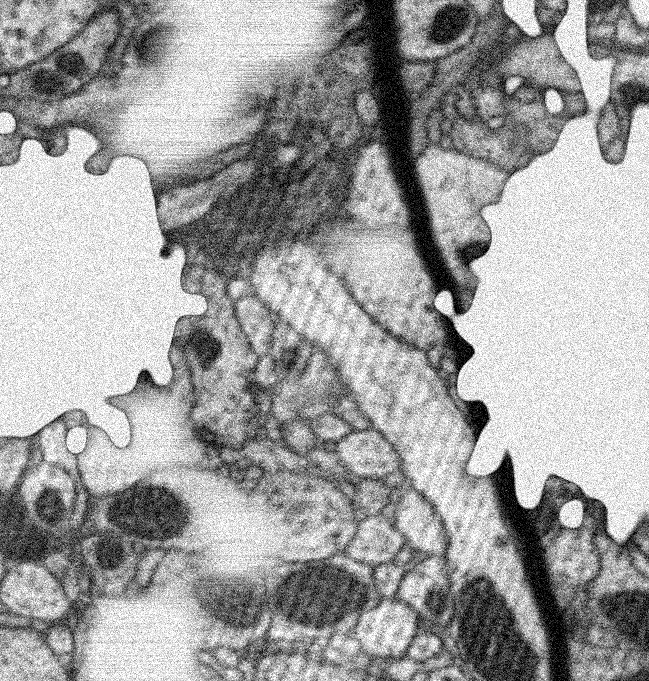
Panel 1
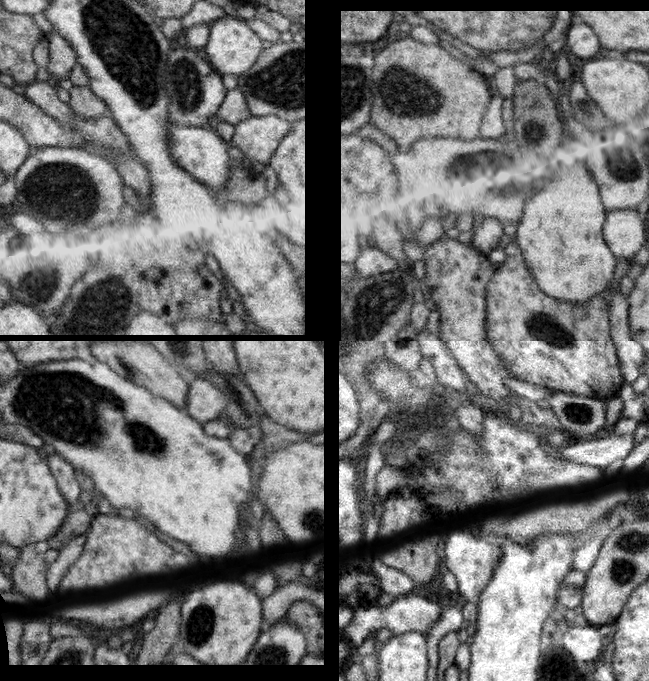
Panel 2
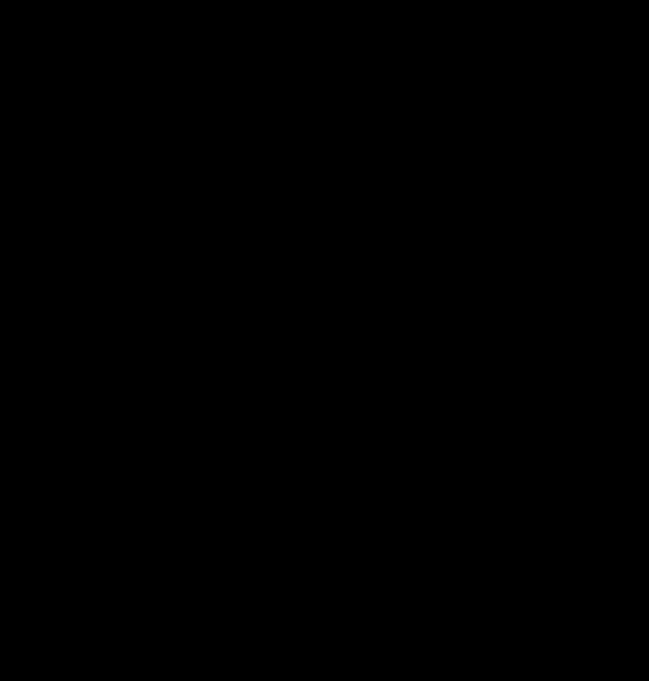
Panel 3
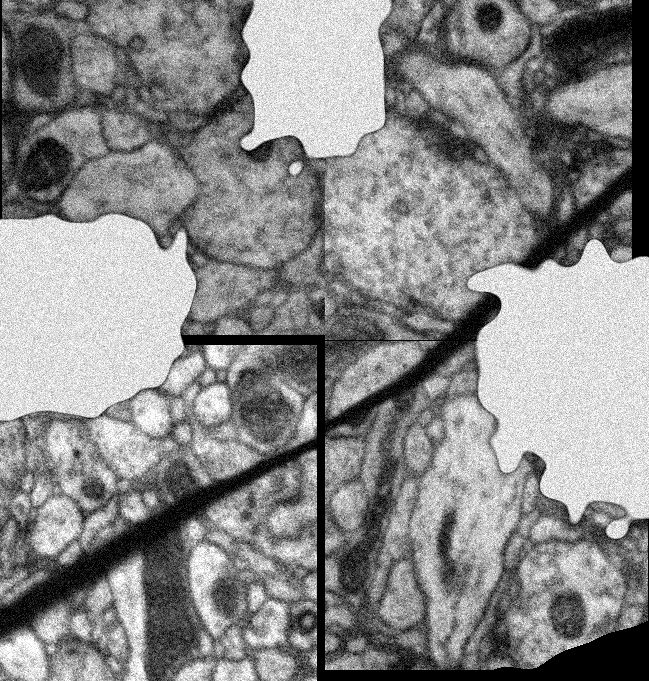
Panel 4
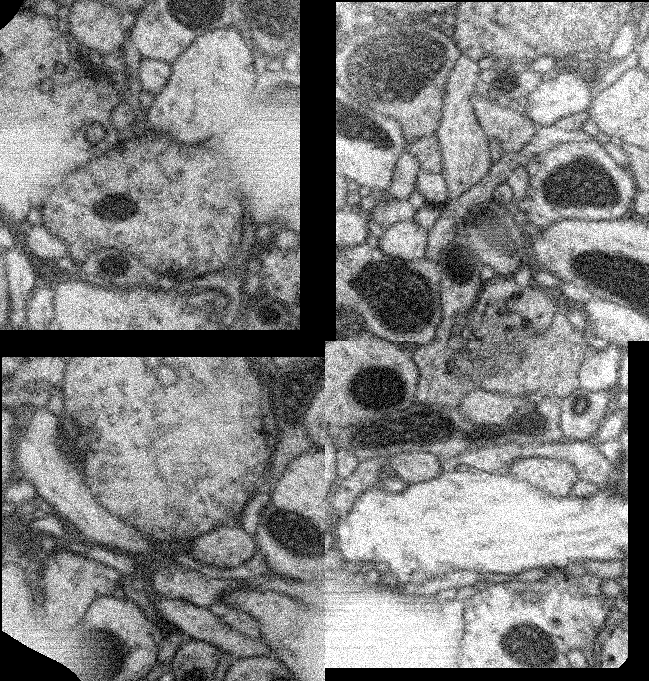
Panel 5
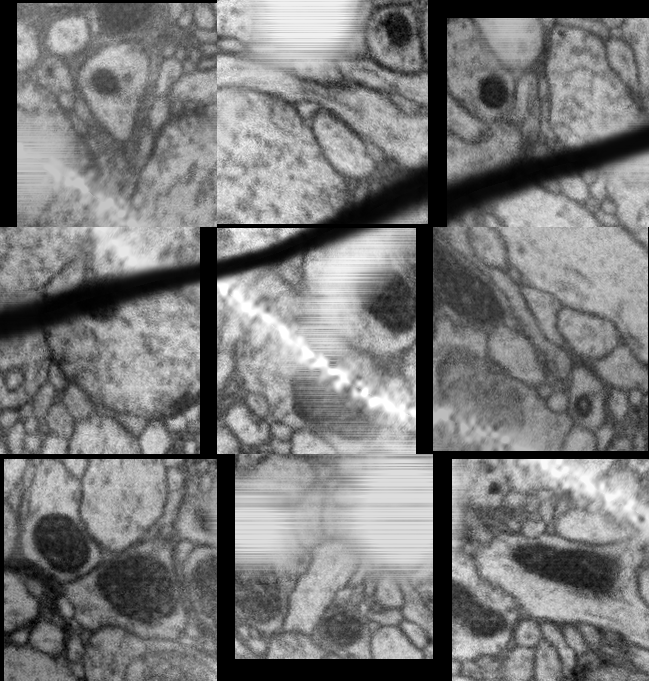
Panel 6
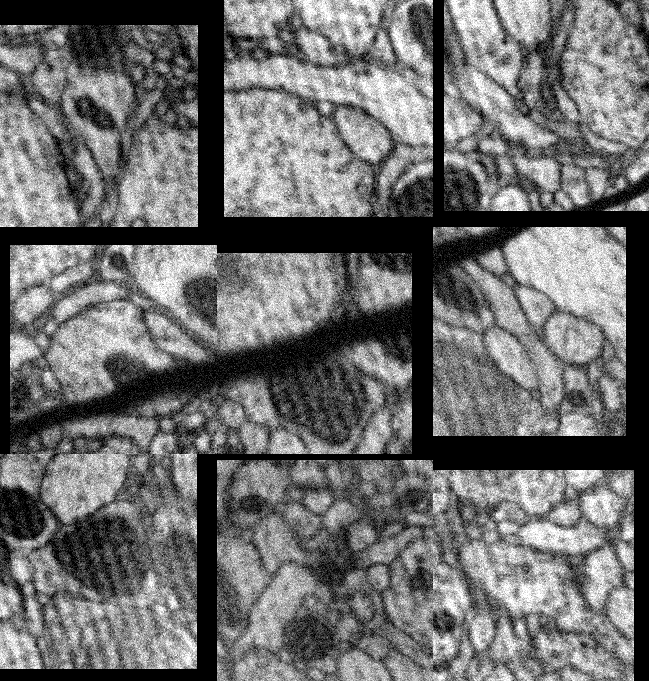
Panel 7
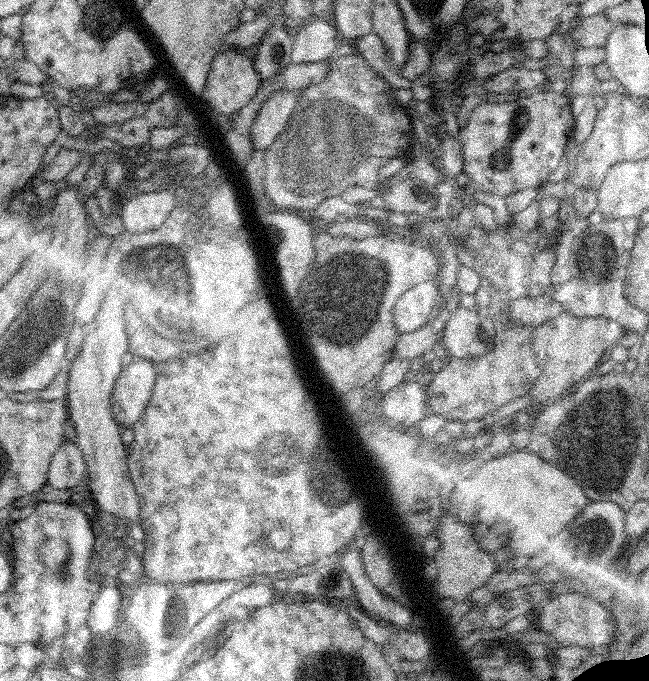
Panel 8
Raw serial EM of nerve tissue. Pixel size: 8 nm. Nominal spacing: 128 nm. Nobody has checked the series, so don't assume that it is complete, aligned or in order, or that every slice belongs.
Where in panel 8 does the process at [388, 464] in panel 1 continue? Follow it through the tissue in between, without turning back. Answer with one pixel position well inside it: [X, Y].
[413, 307]

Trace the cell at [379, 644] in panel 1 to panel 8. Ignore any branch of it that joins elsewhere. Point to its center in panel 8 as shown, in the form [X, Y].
[631, 187]

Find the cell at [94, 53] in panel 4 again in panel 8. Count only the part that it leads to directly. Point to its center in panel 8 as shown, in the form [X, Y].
[573, 618]

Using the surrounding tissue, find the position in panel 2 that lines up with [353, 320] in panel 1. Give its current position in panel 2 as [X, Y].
[352, 365]

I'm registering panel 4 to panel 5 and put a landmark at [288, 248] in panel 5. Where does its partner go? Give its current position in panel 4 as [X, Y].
[262, 321]

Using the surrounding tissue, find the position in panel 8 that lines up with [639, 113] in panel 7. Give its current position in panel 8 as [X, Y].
[15, 122]

